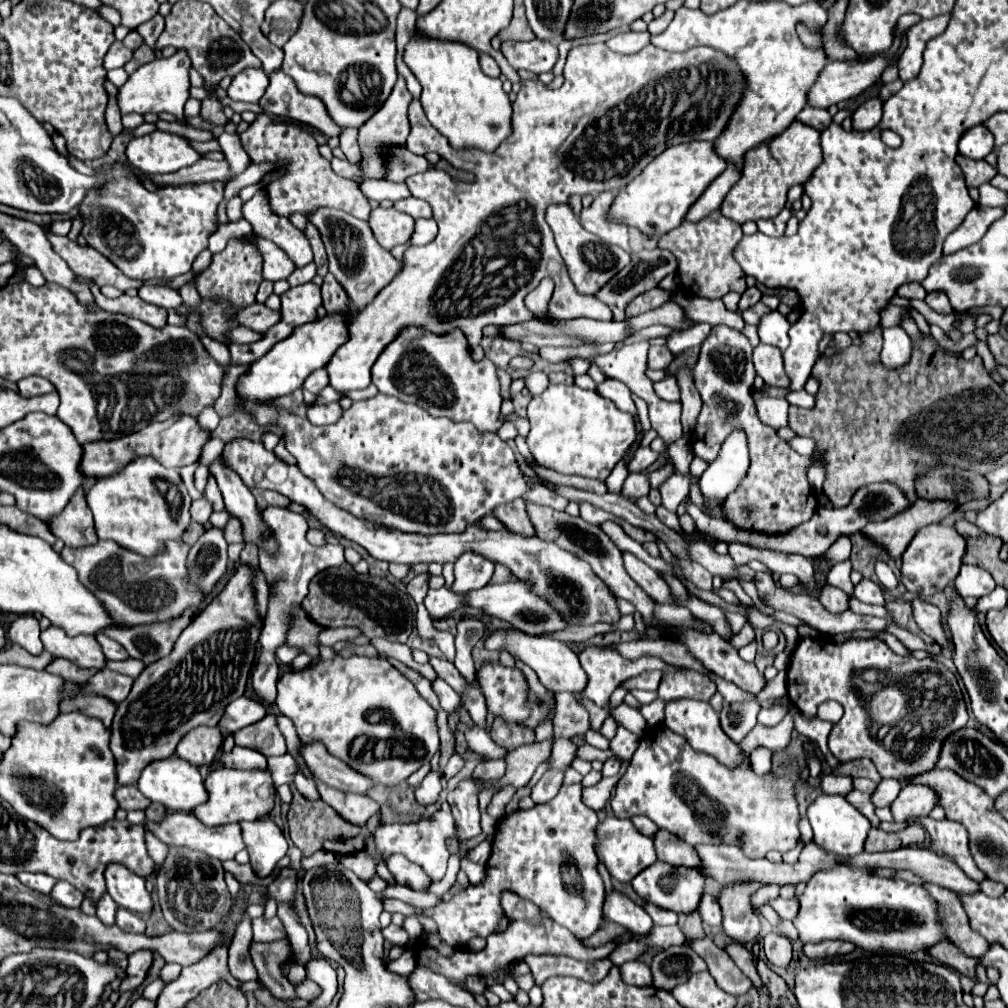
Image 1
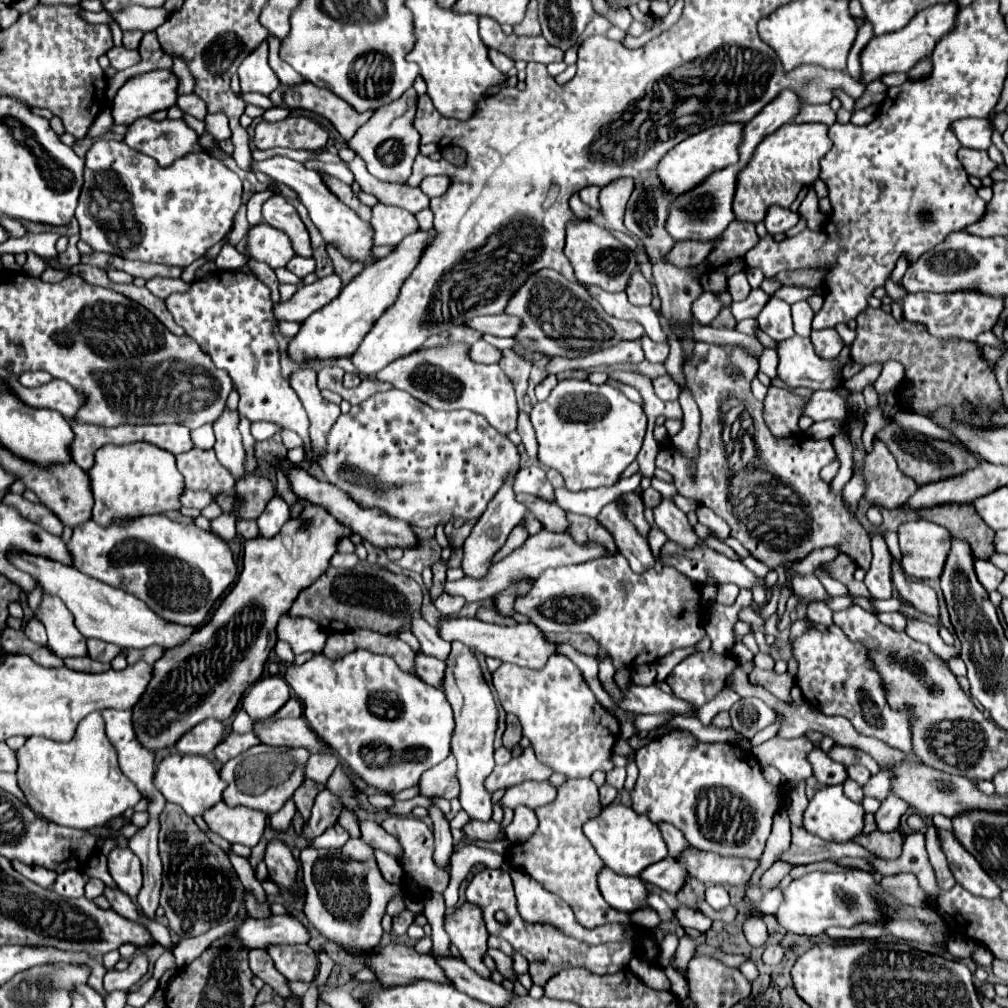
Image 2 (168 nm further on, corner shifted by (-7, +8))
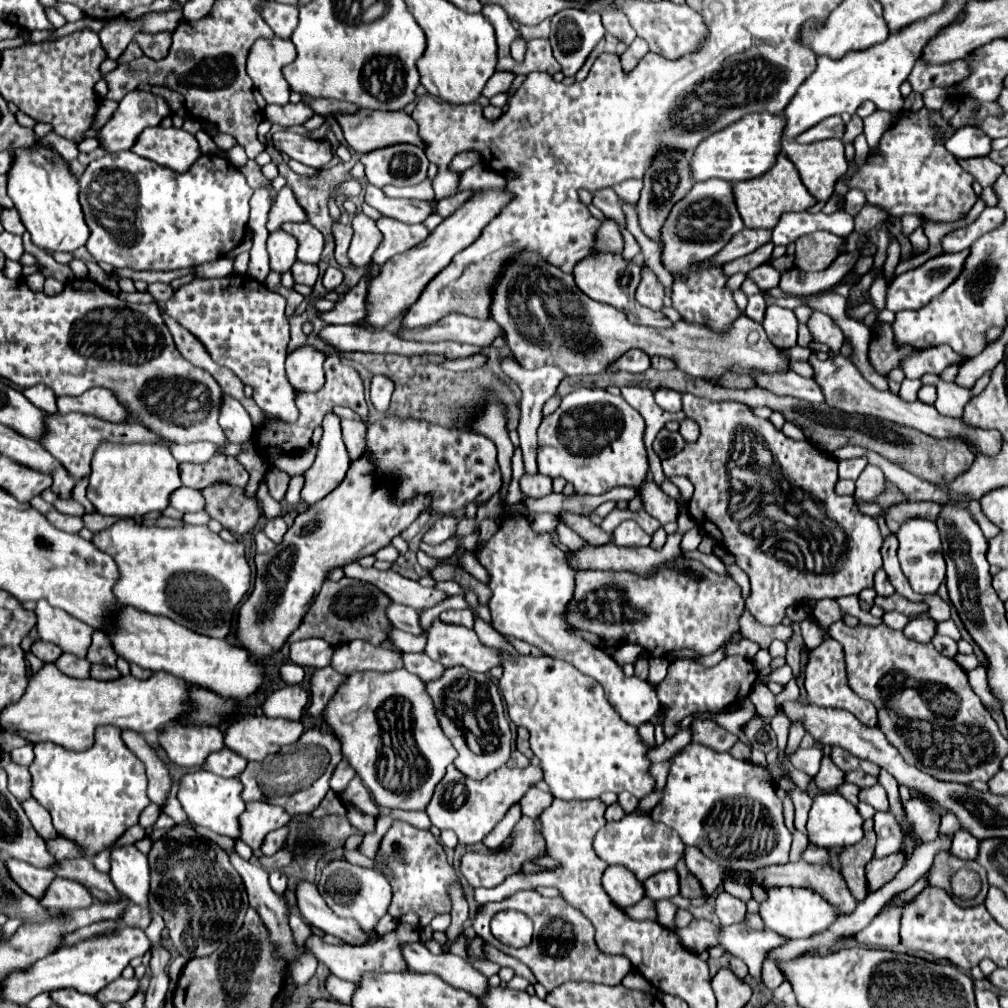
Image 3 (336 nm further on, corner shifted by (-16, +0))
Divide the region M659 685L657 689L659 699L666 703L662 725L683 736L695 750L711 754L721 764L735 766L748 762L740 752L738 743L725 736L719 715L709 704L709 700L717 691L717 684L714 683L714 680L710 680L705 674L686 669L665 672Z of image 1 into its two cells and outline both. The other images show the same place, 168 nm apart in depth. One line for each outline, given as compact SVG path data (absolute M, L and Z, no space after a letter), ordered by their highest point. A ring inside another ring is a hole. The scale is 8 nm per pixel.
M676 670L665 672L657 689L660 700L669 702L682 698L691 698L709 702L717 691L714 680L694 670Z
M682 698L665 703L662 725L670 728L672 732L683 736L692 748L699 750L699 752L711 754L711 756L717 758L724 765L735 766L748 762L747 758L740 752L738 743L733 742L728 736L725 736L725 732L720 725L719 715L714 712L709 702Z

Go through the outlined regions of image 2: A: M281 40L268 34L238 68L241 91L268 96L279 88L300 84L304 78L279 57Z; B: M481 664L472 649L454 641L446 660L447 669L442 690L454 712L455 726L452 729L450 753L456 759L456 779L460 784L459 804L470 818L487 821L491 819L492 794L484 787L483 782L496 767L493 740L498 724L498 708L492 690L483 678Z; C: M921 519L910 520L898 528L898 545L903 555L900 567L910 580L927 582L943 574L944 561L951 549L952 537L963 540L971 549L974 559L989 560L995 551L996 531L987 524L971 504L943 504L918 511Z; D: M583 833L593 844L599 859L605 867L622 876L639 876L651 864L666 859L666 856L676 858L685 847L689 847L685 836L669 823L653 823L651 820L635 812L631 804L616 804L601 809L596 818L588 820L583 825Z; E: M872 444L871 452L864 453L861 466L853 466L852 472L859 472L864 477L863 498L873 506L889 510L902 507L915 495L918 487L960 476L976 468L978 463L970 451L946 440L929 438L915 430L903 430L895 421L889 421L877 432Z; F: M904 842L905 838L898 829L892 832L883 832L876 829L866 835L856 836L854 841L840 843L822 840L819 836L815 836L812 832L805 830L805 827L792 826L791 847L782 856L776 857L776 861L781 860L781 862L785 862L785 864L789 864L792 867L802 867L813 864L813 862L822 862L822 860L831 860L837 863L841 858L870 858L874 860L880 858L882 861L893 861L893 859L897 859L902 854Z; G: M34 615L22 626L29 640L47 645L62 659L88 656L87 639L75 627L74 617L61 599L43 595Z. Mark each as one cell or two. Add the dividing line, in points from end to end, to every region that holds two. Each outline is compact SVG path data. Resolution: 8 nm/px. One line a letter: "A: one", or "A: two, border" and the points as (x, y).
A: two, border (266, 41), (268, 66), (280, 84)
B: one
C: two, border (921, 518), (942, 525), (952, 536)
D: two, border (656, 823), (662, 839), (668, 854)
E: two, border (876, 437), (893, 456), (896, 466), (908, 475), (917, 487)
F: two, border (853, 841), (860, 843), (879, 857)
G: two, border (34, 617), (45, 628), (46, 644)

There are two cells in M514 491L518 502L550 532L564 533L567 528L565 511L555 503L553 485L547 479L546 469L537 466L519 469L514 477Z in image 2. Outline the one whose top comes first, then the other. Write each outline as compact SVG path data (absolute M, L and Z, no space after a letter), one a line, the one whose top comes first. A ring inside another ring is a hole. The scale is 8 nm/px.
M537 466L519 469L514 477L514 491L516 495L538 496L540 499L548 500L555 503L553 485L547 479L546 469Z
M518 494L518 502L525 505L528 513L542 525L542 529L550 532L564 533L567 528L565 511L557 503L540 499L538 496Z

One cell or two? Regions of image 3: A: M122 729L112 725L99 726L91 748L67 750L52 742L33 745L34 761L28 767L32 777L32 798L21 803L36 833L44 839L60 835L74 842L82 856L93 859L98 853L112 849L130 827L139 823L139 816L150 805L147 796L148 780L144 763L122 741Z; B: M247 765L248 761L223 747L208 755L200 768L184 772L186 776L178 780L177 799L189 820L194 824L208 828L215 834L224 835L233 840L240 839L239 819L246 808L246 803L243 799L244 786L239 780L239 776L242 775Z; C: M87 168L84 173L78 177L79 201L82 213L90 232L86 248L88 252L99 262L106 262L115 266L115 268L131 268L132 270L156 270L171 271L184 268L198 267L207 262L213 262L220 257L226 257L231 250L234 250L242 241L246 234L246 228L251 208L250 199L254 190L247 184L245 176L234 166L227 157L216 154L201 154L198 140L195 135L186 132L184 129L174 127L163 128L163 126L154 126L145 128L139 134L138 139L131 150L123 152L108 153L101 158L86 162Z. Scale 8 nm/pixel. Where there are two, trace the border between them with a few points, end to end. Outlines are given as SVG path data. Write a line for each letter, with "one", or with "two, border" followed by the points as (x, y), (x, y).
A: two, border (32, 797), (48, 812), (51, 824), (59, 834)
B: two, border (199, 768), (212, 771), (223, 777), (238, 777)
C: two, border (130, 150), (161, 166), (170, 167), (176, 171), (185, 171), (201, 154)

